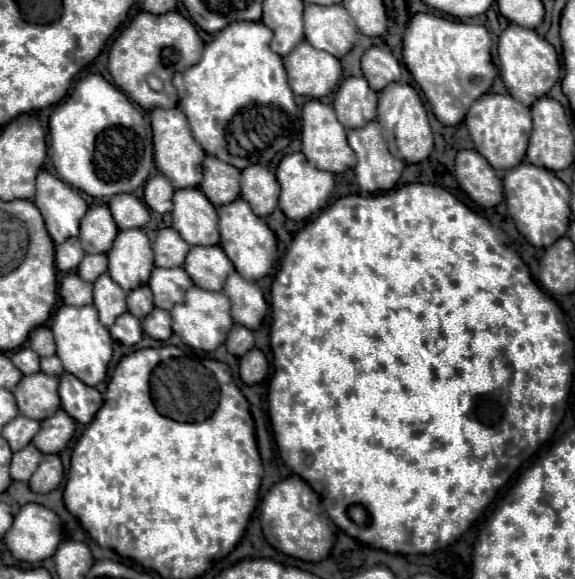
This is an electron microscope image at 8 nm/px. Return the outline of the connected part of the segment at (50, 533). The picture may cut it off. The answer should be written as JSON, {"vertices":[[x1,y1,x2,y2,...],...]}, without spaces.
{"vertices":[[26,504,14,518,4,542,16,560,40,562,50,558,62,540,60,518,42,504]]}

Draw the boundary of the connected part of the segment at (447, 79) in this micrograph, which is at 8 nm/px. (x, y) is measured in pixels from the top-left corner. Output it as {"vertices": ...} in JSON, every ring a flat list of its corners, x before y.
{"vertices":[[416,14,410,22,410,26,406,28,402,42,404,42,404,52,402,52,404,64,410,70,410,74,414,76,416,84,422,88,426,100,432,106,434,116,446,126,460,124,464,120,468,108,472,106,472,102,490,90,494,76,496,76,496,68,494,68,492,56,490,56,492,40,490,40,488,30,484,26,446,20,446,18,440,18,434,14]]}

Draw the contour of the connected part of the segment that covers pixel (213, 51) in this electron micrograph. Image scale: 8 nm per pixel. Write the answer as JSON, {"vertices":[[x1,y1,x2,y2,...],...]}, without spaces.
{"vertices":[[232,22,220,30,210,44,206,44,202,60,196,66,174,76,180,108,188,118,196,142,206,154,212,154,240,170,248,164,268,164,300,130,300,112,294,102,294,92,288,88,282,58,270,50,270,40,272,30,262,22]]}

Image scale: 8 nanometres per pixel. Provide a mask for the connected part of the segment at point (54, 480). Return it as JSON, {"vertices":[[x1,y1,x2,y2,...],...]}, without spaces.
{"vertices":[[44,456,44,460,40,462,38,470,32,474,28,484,34,492,46,494,46,492,52,492,60,484,62,474,64,474,64,468,62,468,60,458,58,456]]}

